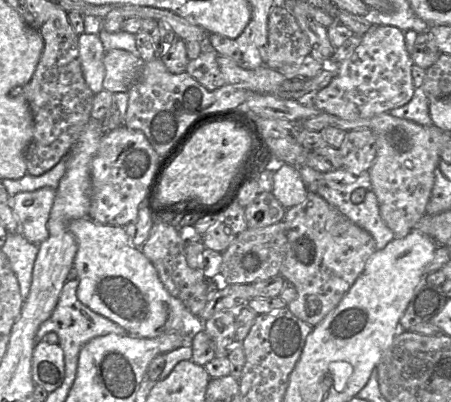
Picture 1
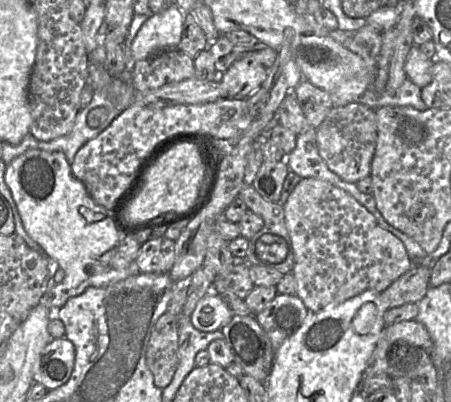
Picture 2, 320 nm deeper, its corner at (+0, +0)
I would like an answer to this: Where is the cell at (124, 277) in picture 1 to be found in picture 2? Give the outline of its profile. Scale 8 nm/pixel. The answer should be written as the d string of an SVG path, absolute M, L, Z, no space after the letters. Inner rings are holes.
M29 149L6 165L4 180L26 232L42 248L42 252L55 260L65 272L63 281L50 285L41 298L40 303L51 311L61 308L69 298L83 293L88 287L104 287L140 272L135 262L128 262L121 256L119 245L123 235L117 231L109 210L92 199L84 184L73 175L71 164L63 152Z

